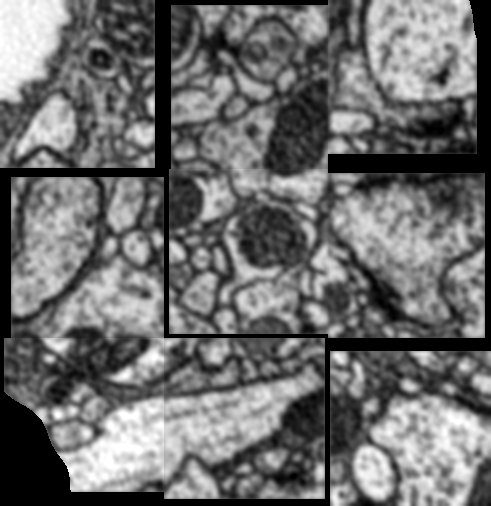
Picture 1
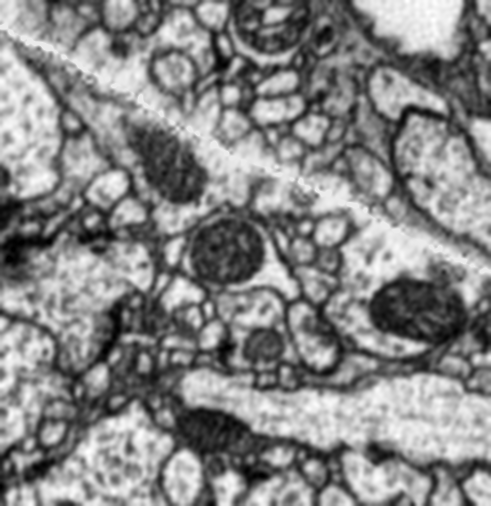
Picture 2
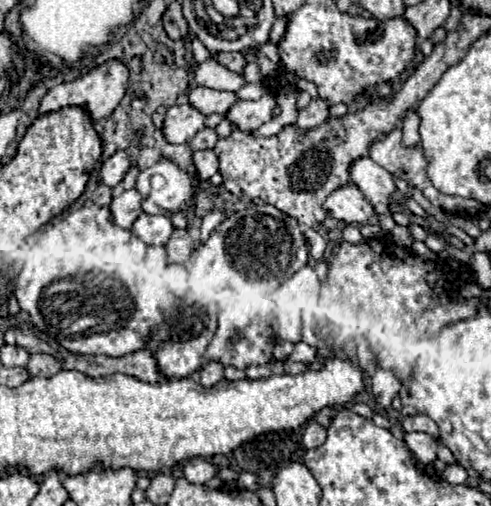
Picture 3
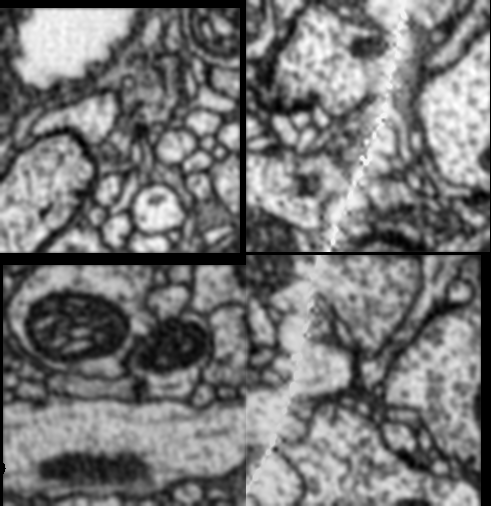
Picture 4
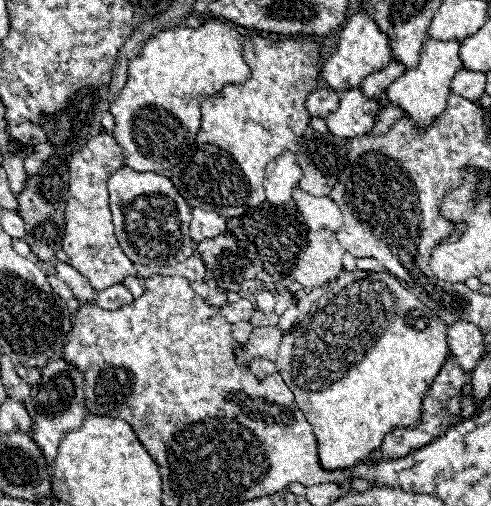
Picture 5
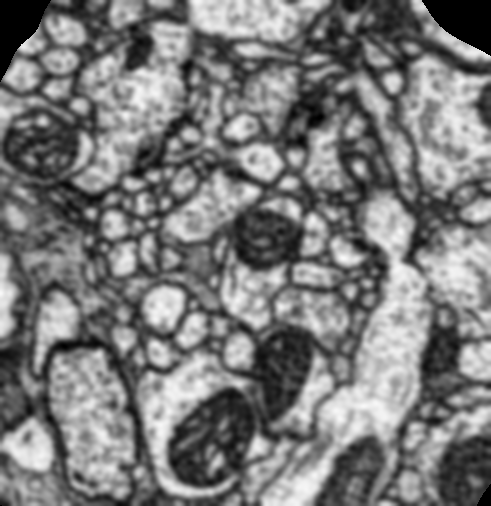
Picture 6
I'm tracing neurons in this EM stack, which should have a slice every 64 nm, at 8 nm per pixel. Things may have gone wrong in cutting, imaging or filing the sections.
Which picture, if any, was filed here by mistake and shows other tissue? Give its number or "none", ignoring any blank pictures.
5

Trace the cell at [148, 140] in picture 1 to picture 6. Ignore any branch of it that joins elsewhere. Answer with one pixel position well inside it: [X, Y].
[123, 261]

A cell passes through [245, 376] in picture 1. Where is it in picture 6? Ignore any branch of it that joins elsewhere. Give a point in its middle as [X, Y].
[342, 366]

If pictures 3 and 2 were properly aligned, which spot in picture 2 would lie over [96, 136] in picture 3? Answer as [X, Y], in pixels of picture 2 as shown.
[403, 149]

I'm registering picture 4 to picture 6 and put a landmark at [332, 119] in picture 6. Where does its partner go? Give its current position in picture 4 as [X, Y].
[394, 265]

